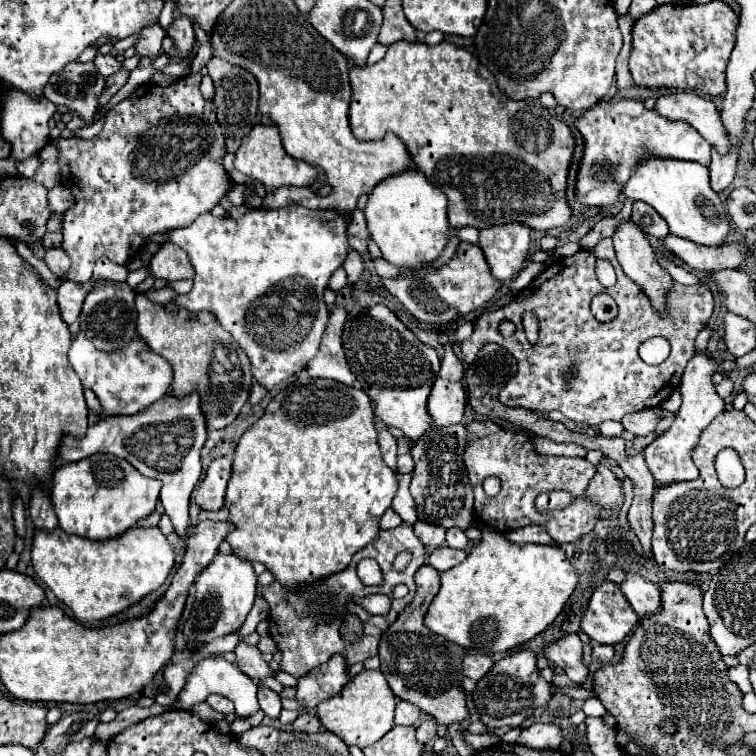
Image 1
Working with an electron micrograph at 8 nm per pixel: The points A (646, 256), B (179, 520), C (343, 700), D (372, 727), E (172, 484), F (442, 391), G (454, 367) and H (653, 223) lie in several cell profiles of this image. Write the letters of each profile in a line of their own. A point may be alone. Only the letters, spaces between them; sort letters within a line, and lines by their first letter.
A
B E
C D
F
G
H

